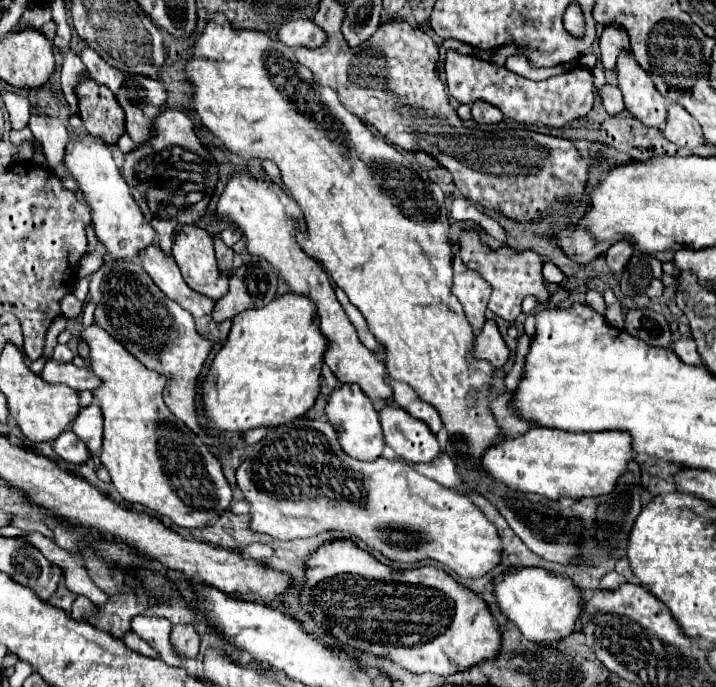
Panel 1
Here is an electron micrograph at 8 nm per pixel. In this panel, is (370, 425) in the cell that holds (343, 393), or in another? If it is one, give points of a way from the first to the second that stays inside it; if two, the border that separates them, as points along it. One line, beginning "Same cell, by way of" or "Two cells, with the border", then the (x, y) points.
Same cell, by way of (337, 401), (346, 415), (368, 429)

